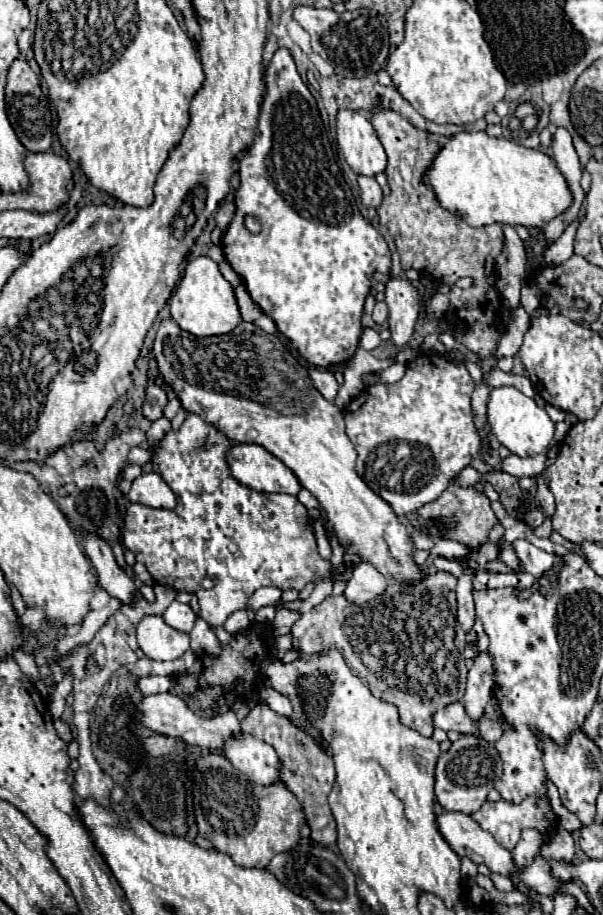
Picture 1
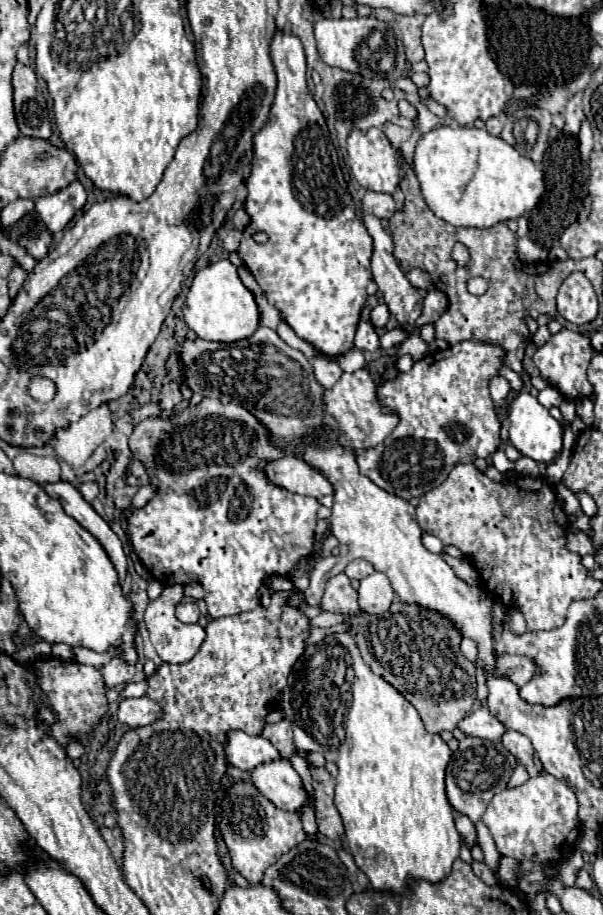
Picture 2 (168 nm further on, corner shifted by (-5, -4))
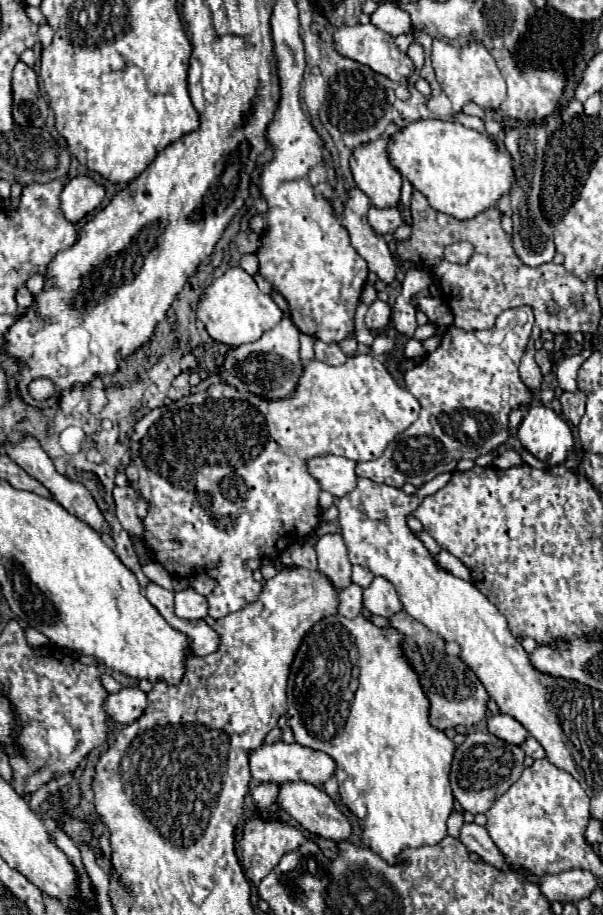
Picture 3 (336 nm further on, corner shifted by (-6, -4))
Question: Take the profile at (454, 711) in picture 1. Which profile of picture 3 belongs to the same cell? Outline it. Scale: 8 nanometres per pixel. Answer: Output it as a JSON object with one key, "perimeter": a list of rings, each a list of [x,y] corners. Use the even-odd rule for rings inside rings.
{"perimeter":[[[490,715],[486,719],[486,727],[488,727],[488,733],[490,735],[496,735],[500,739],[504,739],[506,743],[514,743],[514,745],[520,745],[526,737],[528,737],[528,731],[510,715]]]}

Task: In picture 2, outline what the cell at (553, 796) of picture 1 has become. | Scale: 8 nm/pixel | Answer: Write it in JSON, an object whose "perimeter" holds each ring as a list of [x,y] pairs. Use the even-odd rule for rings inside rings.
{"perimeter":[[[507,731],[501,741],[503,741],[503,745],[519,759],[519,763],[523,763],[523,765],[527,767],[529,775],[535,777],[535,775],[541,773],[541,771],[535,767],[535,763],[533,763],[533,759],[535,759],[535,749],[533,749],[531,741],[529,741],[525,735],[521,735],[521,733],[517,733],[517,731]]]}

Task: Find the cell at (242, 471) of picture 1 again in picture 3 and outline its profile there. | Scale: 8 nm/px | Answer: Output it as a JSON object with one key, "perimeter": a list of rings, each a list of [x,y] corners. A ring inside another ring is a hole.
{"perimeter":[[[336,455],[312,457],[308,461],[308,473],[320,483],[322,491],[332,493],[332,497],[344,497],[356,487],[356,461]]]}

